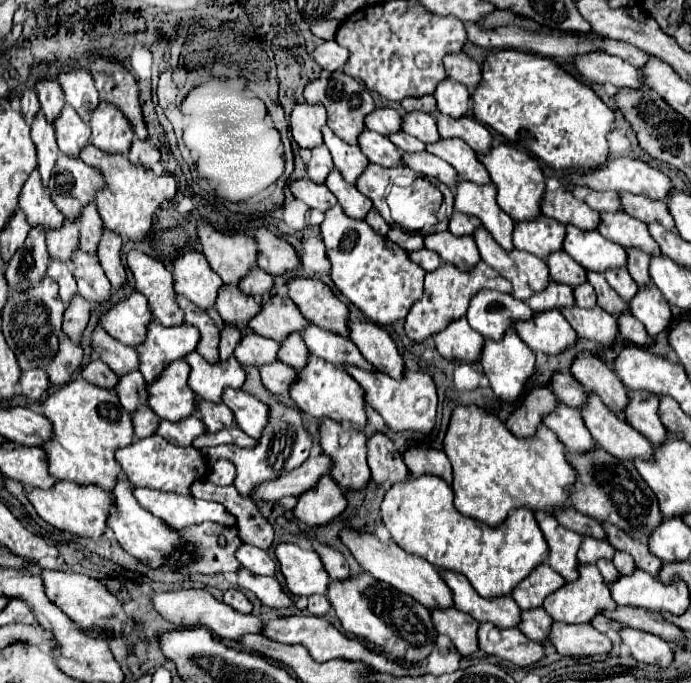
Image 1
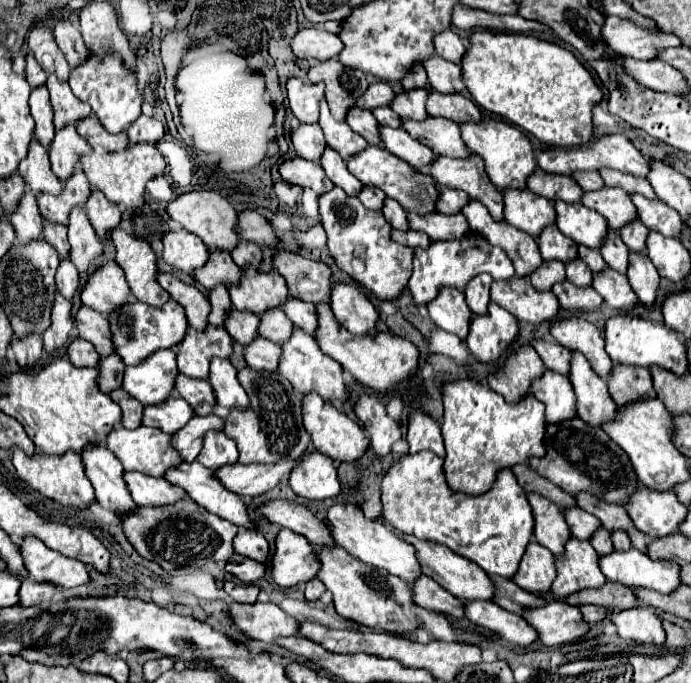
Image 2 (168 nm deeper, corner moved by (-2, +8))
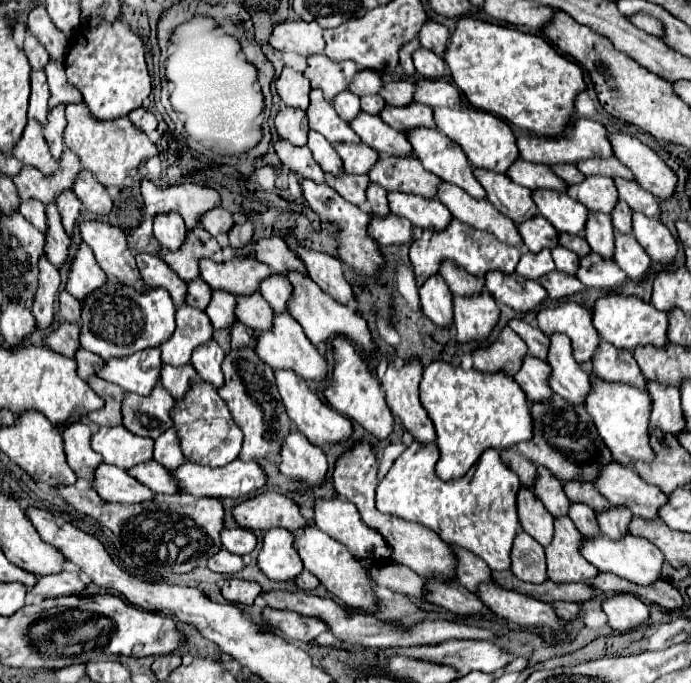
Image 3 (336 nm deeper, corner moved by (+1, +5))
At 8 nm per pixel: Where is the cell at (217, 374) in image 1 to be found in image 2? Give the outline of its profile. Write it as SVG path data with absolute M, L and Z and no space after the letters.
M207 325L205 331L197 331L189 327L185 333L185 339L177 343L177 369L183 375L207 379L209 361L213 357L227 359L233 351L231 345L233 345L233 339L223 327Z

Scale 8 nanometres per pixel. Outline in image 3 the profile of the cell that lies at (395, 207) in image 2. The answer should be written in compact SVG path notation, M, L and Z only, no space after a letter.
M370 186L368 188L368 208L372 214L378 214L378 216L386 216L390 214L390 208L388 208L388 192L382 190L382 186Z

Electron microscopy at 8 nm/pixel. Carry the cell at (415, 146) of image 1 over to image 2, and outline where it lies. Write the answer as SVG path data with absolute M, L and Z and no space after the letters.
M377 107L377 111L373 111L375 119L381 123L381 125L387 125L387 127L401 127L401 119L399 115L395 115L391 111L391 107Z

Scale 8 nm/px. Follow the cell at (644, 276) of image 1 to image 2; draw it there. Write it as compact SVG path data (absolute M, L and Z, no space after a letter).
M635 219L635 223L627 223L625 227L621 227L619 235L631 251L641 253L645 249L645 239L649 235L649 229L641 223L641 219Z

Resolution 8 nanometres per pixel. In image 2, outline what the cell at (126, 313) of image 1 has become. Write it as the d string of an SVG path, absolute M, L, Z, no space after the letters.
M103 259L81 289L83 305L93 307L99 313L109 313L121 307L129 295L131 289L125 281L125 275L113 259Z

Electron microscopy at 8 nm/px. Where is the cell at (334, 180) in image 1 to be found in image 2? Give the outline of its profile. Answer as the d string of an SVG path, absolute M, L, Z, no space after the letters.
M325 147L323 155L321 155L321 167L325 169L327 177L341 189L345 189L347 195L359 195L359 191L363 189L363 183L349 173L347 163L341 159L341 155L337 155L337 151L333 151L331 147Z

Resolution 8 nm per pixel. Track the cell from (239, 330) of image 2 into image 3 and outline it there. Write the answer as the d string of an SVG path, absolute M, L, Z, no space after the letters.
M214 290L210 306L206 308L206 314L208 314L208 318L216 330L224 330L224 328L230 330L236 322L234 308L236 308L236 298L232 294Z

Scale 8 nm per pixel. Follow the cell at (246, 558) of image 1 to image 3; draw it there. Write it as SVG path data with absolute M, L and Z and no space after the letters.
M226 528L226 530L222 530L222 544L228 552L244 556L244 554L250 554L256 548L258 540L246 528L232 528L232 530Z

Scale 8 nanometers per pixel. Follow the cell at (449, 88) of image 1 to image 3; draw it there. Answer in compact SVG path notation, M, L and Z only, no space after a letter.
M420 48L414 52L414 66L416 66L416 72L422 76L422 78L428 78L428 80L434 80L434 78L442 78L446 76L446 62L436 56L432 50L426 50L426 48Z

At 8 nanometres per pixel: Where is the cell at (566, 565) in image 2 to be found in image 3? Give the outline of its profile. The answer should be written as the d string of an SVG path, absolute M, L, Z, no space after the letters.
M558 518L554 522L554 540L546 548L548 578L552 582L590 582L598 576L598 570L580 554L582 542L584 536L570 518Z

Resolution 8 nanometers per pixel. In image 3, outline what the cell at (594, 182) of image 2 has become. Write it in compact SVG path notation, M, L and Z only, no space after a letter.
M558 164L558 166L552 166L552 170L566 184L578 184L578 182L584 182L586 180L586 176L574 164Z

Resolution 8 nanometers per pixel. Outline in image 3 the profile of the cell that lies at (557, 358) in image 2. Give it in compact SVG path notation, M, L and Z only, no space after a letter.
M512 320L508 326L526 342L526 346L534 358L546 360L548 350L550 350L550 338L546 334L542 334L542 330L532 328L530 324L526 324L522 320Z

